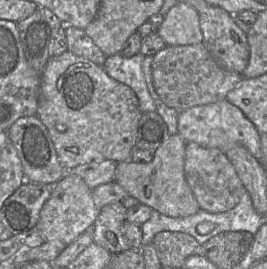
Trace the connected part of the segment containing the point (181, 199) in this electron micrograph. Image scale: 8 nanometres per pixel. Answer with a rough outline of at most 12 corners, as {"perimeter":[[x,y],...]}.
{"perimeter":[[173,134],[151,162],[117,162],[114,181],[166,216],[200,206]]}

